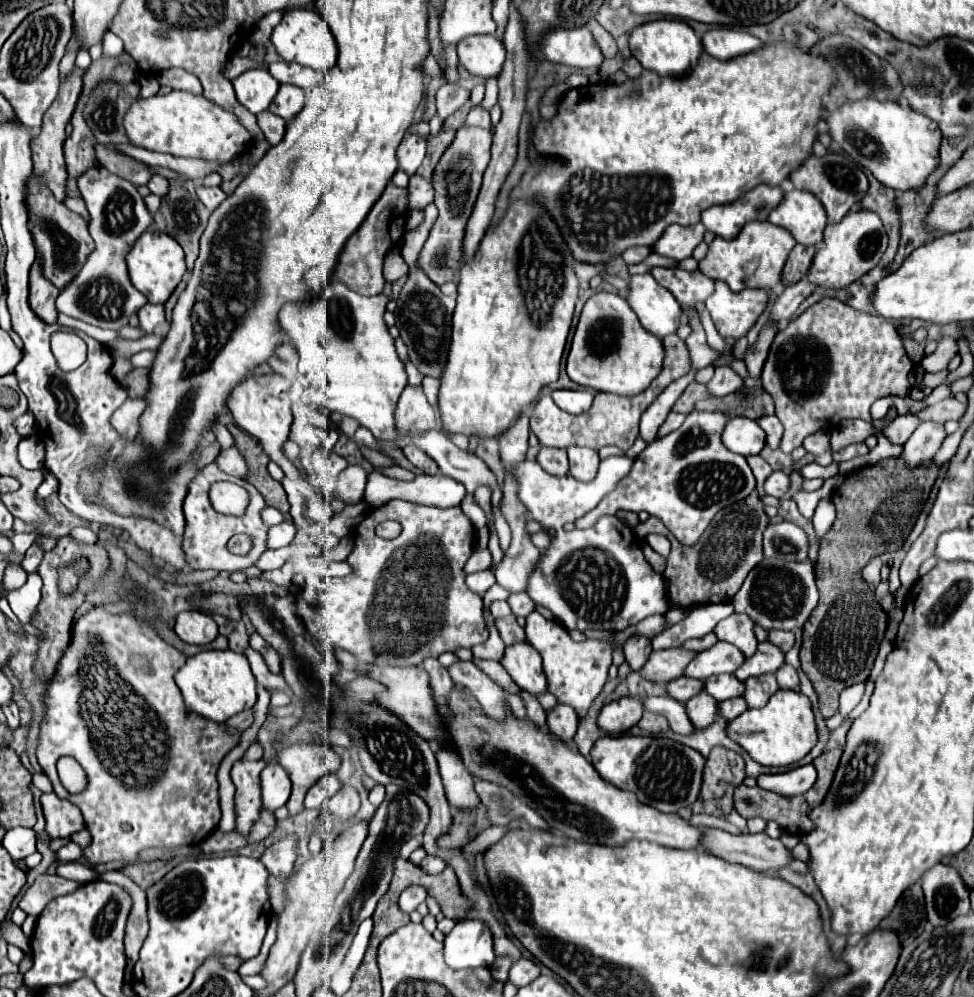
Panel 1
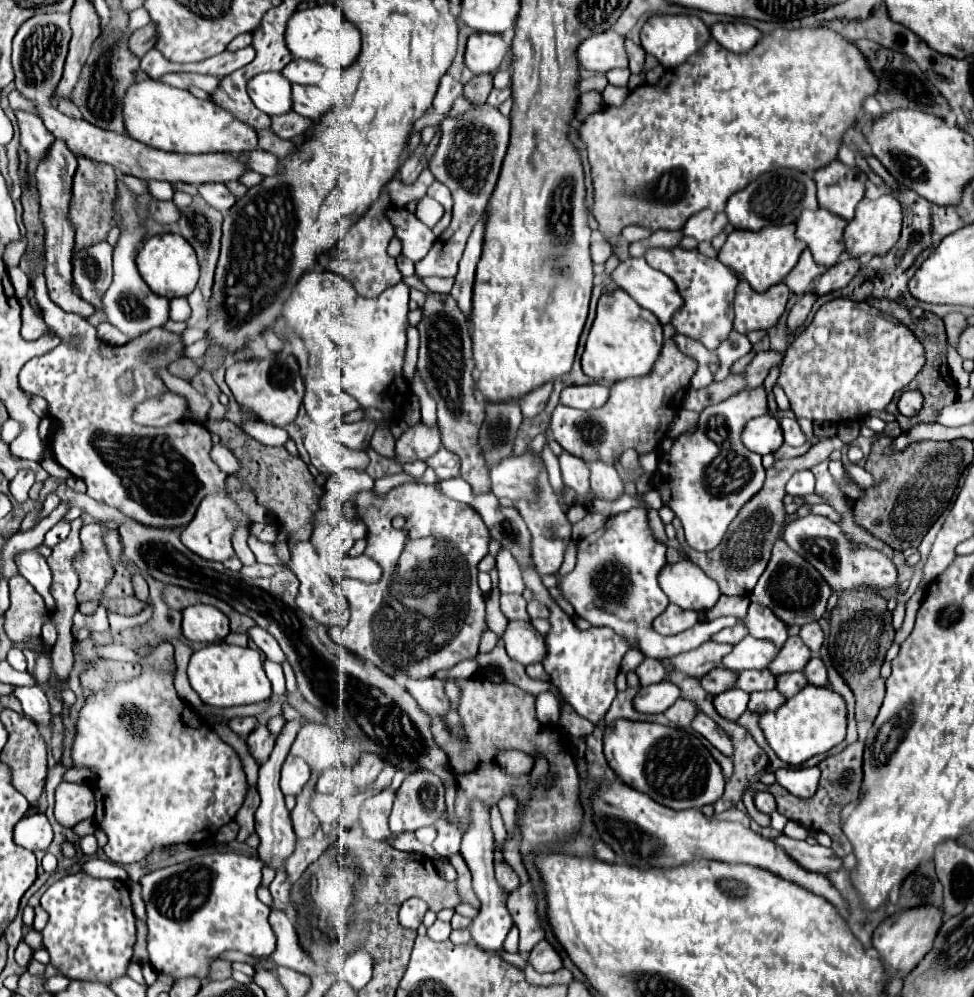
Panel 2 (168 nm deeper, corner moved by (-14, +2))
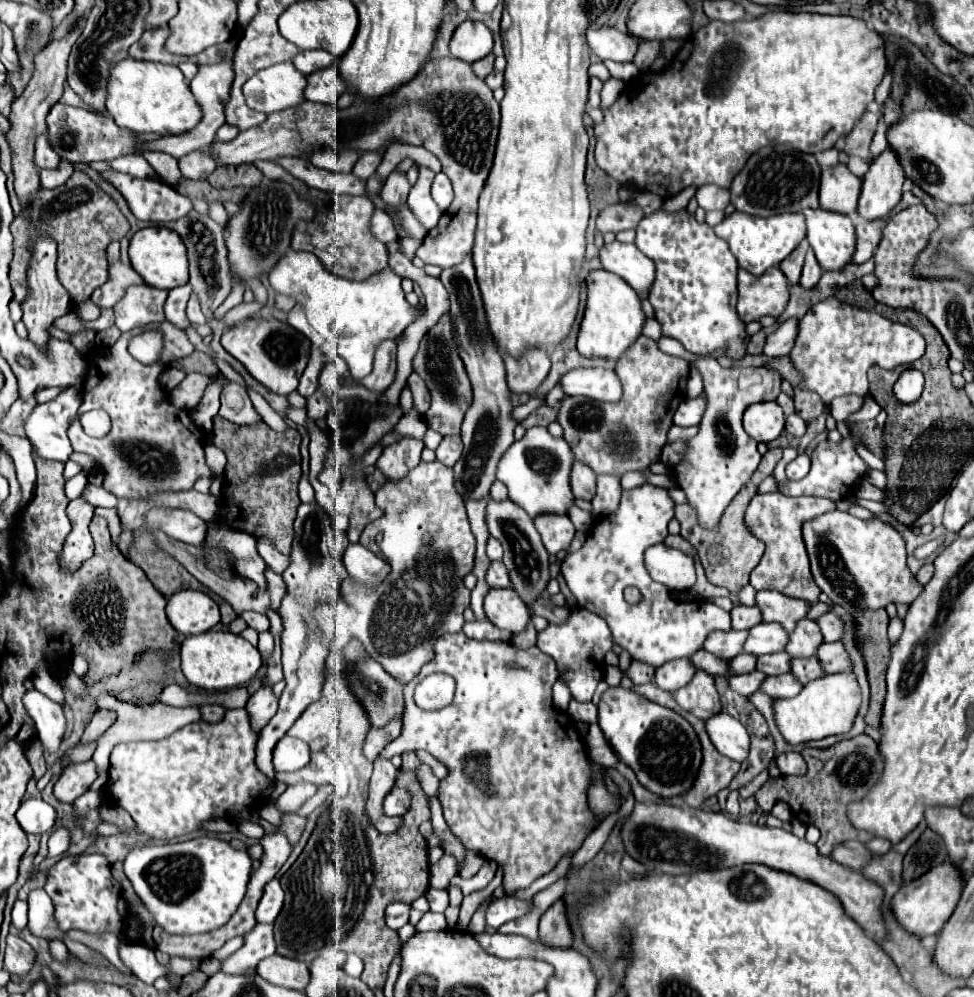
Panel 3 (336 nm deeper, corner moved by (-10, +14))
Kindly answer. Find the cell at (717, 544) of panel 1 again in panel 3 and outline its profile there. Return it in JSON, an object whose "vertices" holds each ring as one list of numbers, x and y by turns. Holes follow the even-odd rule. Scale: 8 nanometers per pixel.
{"vertices":[[771,448,763,458,761,458,761,464,757,468,757,472,747,480,747,484,739,490,739,494,731,500,731,504,725,508,721,520,719,520,719,526,713,528,713,530,707,530,707,528,701,528,699,526,699,520,697,520,697,512,693,506,689,504,683,504,683,506,677,506,675,508,675,518,681,522,681,536,687,538,699,552,699,560,701,560,701,566,705,570,705,576,711,584,715,586,723,586,727,588,733,596,739,594,739,590,743,586,749,584,749,574,751,570,759,564,761,556,763,556,763,550,765,550,765,544,759,542,755,536,751,536,743,524,743,514,745,514,745,508,751,500,751,496,757,494,757,486,761,480,765,480,767,476,773,474,773,468,775,464,781,460,781,448]]}

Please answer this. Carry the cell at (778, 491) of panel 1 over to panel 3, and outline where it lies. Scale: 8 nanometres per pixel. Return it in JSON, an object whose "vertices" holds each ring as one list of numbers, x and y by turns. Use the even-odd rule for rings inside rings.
{"vertices":[[803,452,803,454,799,454,793,462,789,462,787,464,787,478,789,480,801,480,801,478,805,478,807,474,809,474,809,466,811,466,811,462,809,462,809,456]]}

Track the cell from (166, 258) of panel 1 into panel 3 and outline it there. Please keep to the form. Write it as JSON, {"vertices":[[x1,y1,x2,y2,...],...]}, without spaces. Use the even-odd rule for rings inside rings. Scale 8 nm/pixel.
{"vertices":[[147,226,135,232,129,244,129,260,135,272,141,274,149,286,171,290,175,286,187,284,187,250,183,248,179,236,165,226]]}

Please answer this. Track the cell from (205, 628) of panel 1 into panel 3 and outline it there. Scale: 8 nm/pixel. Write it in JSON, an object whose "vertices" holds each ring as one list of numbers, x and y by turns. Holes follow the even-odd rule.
{"vertices":[[181,590,167,598,167,620,185,636,211,630,219,624,219,618,217,604,203,592]]}

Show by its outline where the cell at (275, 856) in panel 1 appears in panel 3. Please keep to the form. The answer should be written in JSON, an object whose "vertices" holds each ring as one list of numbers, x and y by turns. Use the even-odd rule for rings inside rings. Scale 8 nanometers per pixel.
{"vertices":[[271,880,265,886,263,898,261,898,259,906,257,906,257,912,255,912,257,922,271,924,275,920,275,916,281,912,281,906,283,906,283,890,281,890,281,884,279,884,279,880]]}

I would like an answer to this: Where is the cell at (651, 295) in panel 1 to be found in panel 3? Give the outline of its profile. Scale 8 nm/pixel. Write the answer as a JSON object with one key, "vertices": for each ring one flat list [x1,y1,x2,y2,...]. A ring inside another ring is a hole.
{"vertices":[[611,242,599,250,601,266,621,276,633,290,649,290,655,280,655,264,635,244]]}

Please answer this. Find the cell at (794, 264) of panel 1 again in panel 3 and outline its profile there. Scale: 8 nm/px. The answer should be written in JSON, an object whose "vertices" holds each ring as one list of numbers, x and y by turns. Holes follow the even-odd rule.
{"vertices":[[807,242,799,244,795,248,795,252,791,252,783,262,781,262,781,270,787,276,787,280,791,284,797,284,801,278,801,268,803,268,803,258,805,258,805,250,807,250]]}

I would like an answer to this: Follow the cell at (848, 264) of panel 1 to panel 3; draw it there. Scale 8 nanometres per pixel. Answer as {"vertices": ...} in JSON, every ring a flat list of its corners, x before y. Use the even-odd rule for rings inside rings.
{"vertices":[[887,148,871,162,869,172,865,174,857,212,865,220,887,216,887,212,891,212,901,200,903,182,905,172,899,162,899,156,897,152]]}

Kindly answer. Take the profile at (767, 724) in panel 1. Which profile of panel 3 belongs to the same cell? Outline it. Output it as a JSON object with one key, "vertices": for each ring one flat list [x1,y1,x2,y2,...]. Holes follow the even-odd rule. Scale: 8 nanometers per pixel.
{"vertices":[[853,672,827,674,811,684,805,684,803,690,793,698,775,700,775,718,781,734,791,744,801,744,809,740,821,740,833,734,847,734,857,718,861,706,861,688]]}

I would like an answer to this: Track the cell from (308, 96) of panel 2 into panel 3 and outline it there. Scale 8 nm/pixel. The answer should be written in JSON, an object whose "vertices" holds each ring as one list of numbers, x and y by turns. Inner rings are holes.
{"vertices":[[333,64,323,72,315,72,307,76,305,100,319,102,319,104,337,104,345,88,347,88,347,82,343,80,337,64]]}

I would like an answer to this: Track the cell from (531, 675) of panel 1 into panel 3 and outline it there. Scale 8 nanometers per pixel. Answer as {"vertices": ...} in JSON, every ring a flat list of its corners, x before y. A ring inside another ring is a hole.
{"vertices":[[489,588,485,594,485,614,495,626,511,634,521,632,531,620,527,606,511,588]]}

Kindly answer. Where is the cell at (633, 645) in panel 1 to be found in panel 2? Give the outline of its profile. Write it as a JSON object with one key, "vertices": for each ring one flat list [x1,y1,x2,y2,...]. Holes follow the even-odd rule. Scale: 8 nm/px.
{"vertices":[[645,658,635,672,637,672,637,676,639,676,641,686,649,686,649,684,655,684,655,682,661,682,661,680,663,680,663,676,665,676,665,666,663,666,663,660]]}

